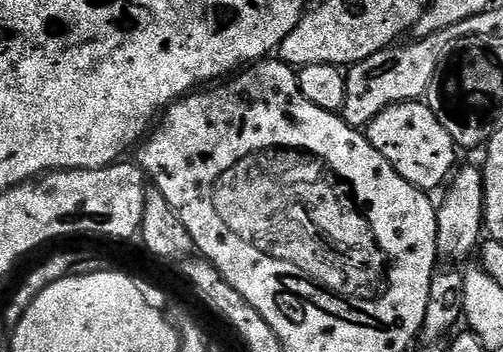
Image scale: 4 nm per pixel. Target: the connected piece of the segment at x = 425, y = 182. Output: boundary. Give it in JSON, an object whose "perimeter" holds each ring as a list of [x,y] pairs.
{"perimeter":[[[425,101],[397,103],[384,109],[364,128],[364,134],[366,140],[388,161],[388,165],[392,165],[404,181],[421,191],[437,192],[455,170],[455,143]]]}

